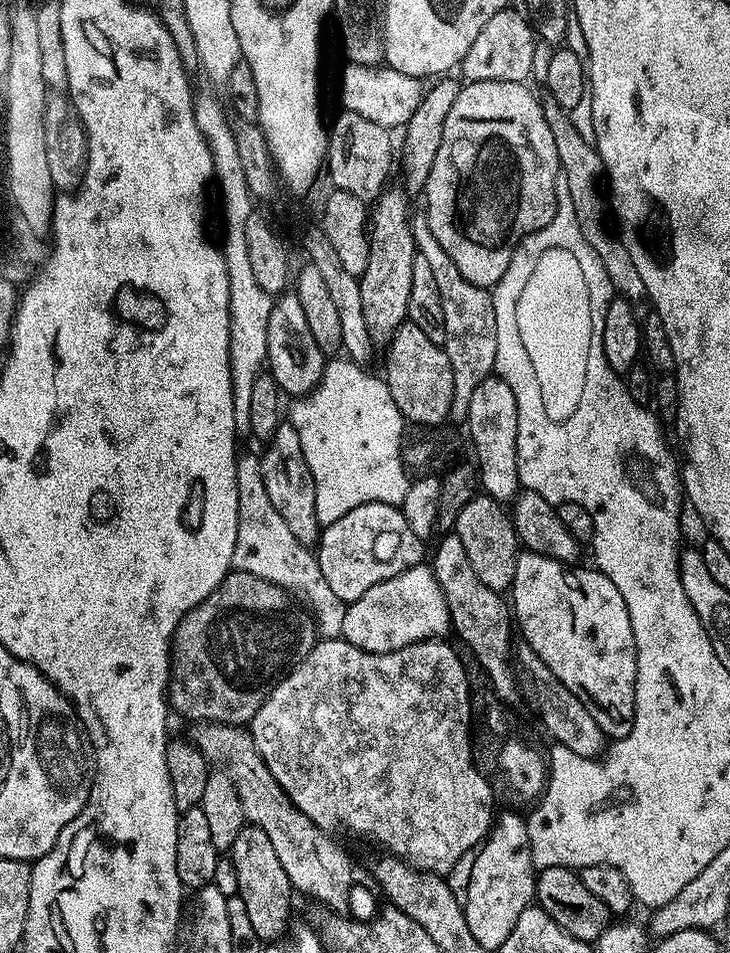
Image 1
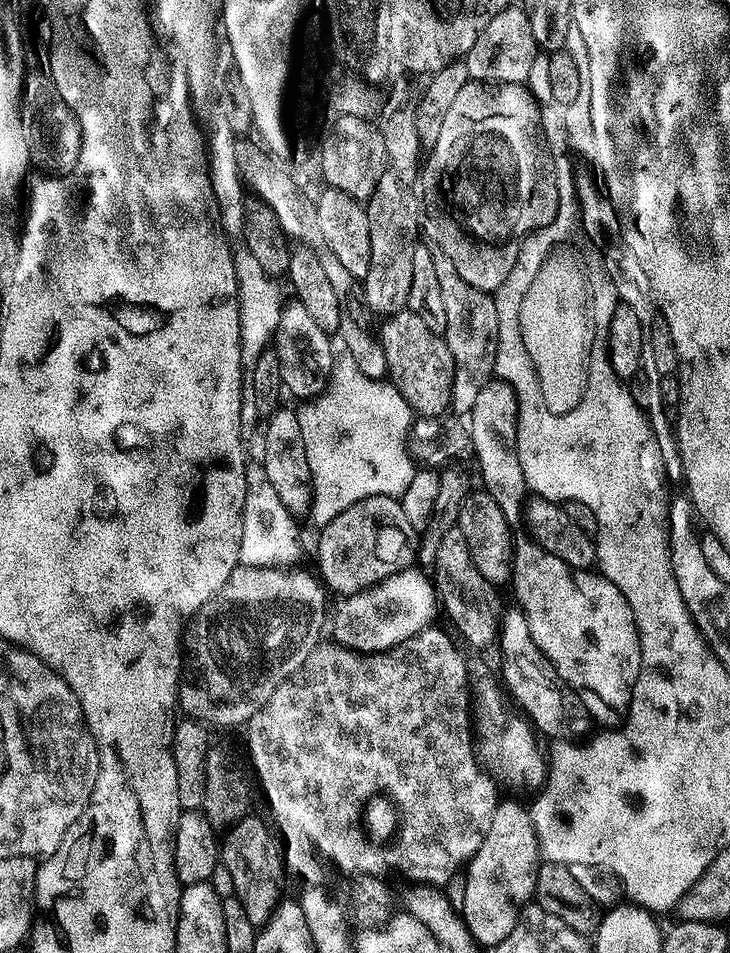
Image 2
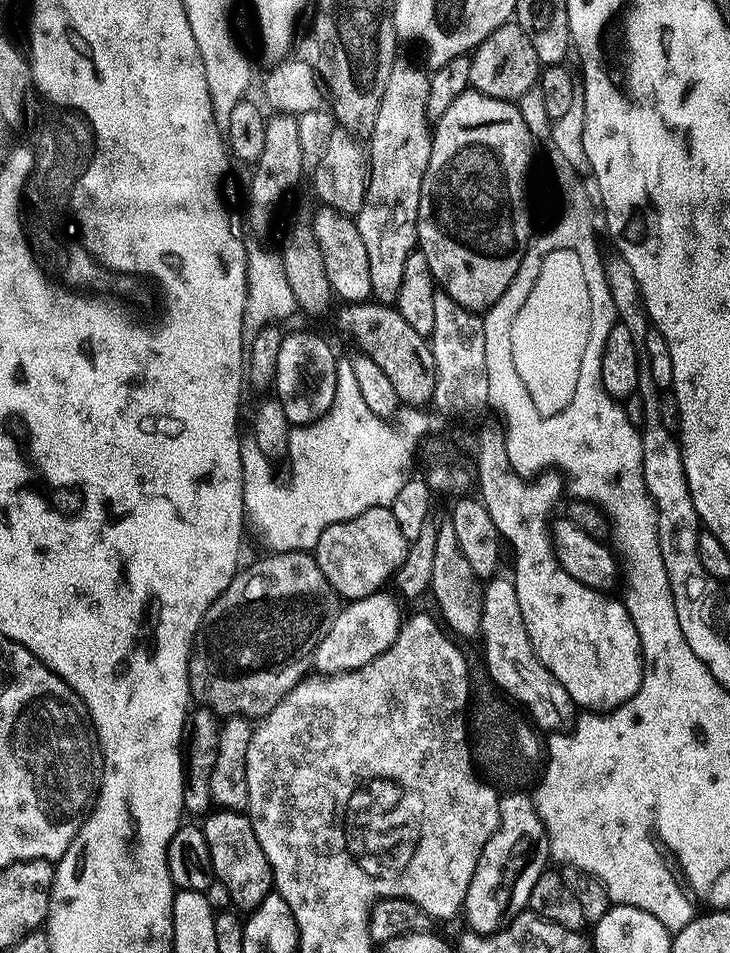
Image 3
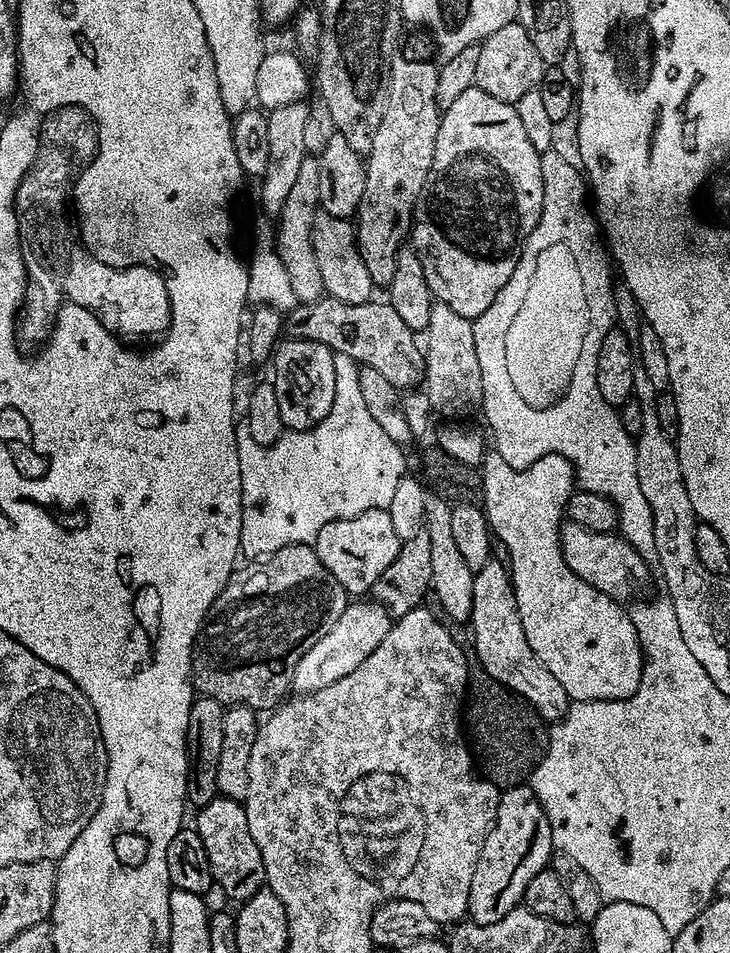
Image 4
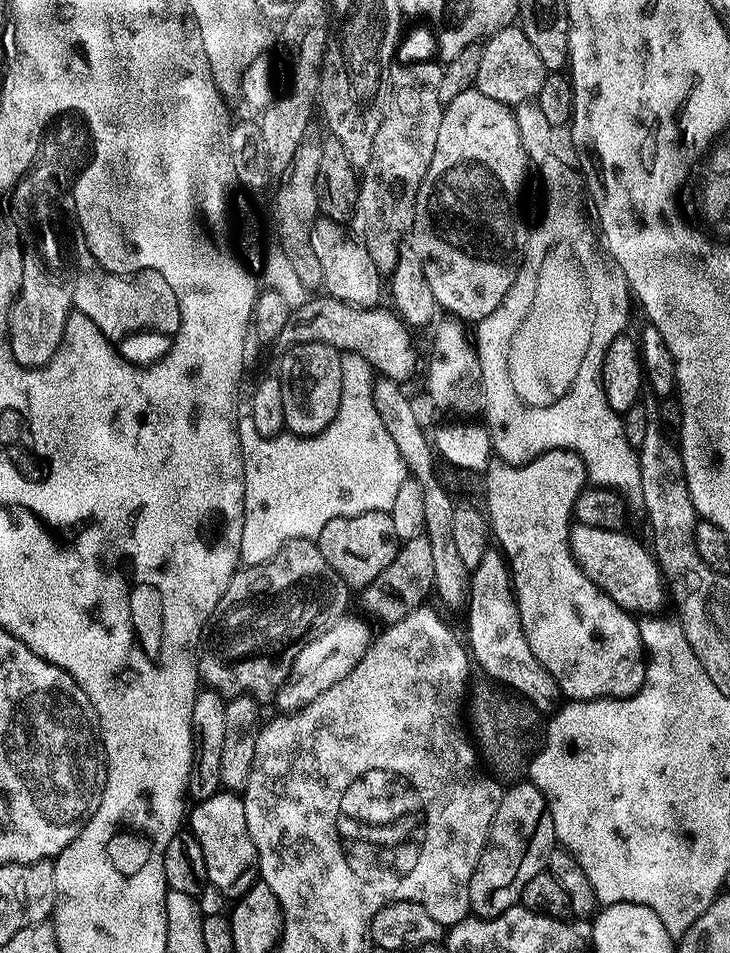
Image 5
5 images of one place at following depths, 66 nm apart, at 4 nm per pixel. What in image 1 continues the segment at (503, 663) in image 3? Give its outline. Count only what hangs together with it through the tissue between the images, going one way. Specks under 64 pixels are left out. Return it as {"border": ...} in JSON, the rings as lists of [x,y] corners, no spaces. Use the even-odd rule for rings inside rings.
{"border":[[[520,646],[515,649],[514,660],[519,671],[532,679],[532,692],[536,695],[536,704],[540,707],[540,720],[544,723],[544,728],[556,739],[555,743],[561,748],[574,750],[576,756],[599,757],[606,748],[606,737],[604,731],[590,718],[590,710],[584,703],[576,697],[538,658],[538,654],[533,648]]]}

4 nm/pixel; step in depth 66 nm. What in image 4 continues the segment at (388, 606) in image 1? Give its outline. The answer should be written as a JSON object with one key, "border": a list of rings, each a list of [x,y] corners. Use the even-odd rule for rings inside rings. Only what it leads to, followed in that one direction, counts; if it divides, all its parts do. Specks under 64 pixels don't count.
{"border":[[[352,602],[345,608],[344,613],[330,626],[330,630],[298,662],[298,666],[292,675],[291,691],[296,694],[317,692],[326,686],[330,686],[338,678],[346,678],[350,670],[358,670],[378,646],[388,631],[392,629],[394,620],[387,608],[379,602],[372,604],[360,604],[364,602]]]}

